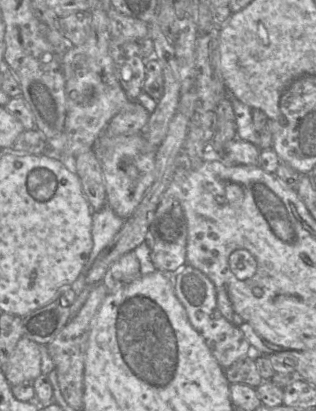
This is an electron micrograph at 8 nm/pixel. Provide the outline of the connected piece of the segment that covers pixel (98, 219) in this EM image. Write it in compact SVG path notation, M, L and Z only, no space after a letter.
M106 203L104 207L92 213L92 241L93 247L80 275L71 285L72 289L79 294L85 287L85 278L100 252L112 241L122 228L125 220L118 217Z

